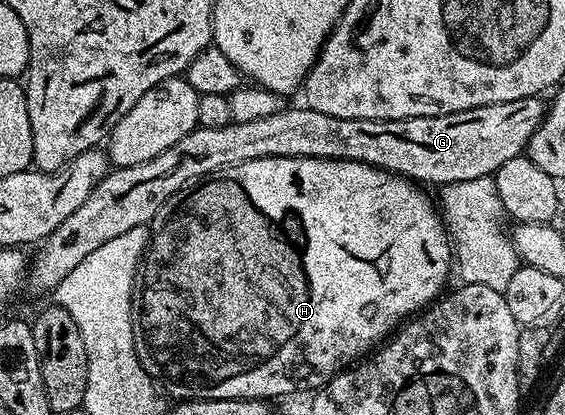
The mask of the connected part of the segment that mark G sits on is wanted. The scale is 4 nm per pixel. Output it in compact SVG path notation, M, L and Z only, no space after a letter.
M536 96L533 98L526 98L525 100L509 100L501 104L485 104L477 108L469 108L465 112L457 112L456 114L446 114L445 116L429 116L428 118L406 118L405 120L385 120L378 122L377 120L341 120L341 116L325 116L325 112L317 112L316 110L309 110L302 105L278 110L273 116L263 116L261 120L249 120L248 122L233 122L228 126L221 128L205 128L199 126L193 132L189 132L185 136L181 136L181 140L177 140L177 144L173 144L173 148L165 148L165 152L161 152L161 156L153 156L153 160L145 160L145 164L133 164L132 166L120 166L112 169L106 174L102 180L97 184L97 188L93 188L93 192L89 194L89 200L85 200L85 204L81 204L81 208L77 208L77 212L73 212L73 216L69 216L69 220L65 220L65 224L58 226L48 238L43 239L39 250L29 262L29 286L35 290L47 290L53 292L57 288L57 284L61 284L61 280L65 280L65 276L69 276L69 272L73 272L73 268L77 268L77 264L81 264L81 260L85 260L85 256L89 256L89 252L94 252L95 249L101 248L101 244L105 244L105 240L113 240L116 236L122 236L125 232L129 232L129 228L137 228L138 226L147 226L155 218L155 214L165 204L167 198L172 198L175 193L183 186L188 186L190 182L197 182L204 178L207 174L215 174L219 170L224 170L230 166L236 166L242 162L249 160L257 160L258 158L336 158L337 160L349 160L350 162L368 162L371 166L376 166L378 170L389 170L392 174L402 174L404 178L414 180L419 184L427 184L423 182L439 182L438 184L446 184L449 182L460 182L461 180L477 180L478 178L485 178L494 175L495 171L501 168L501 164L505 164L505 160L513 160L520 157L526 151L529 140L537 132L537 128L543 122L543 118L547 115L548 103L542 102L542 97Z

